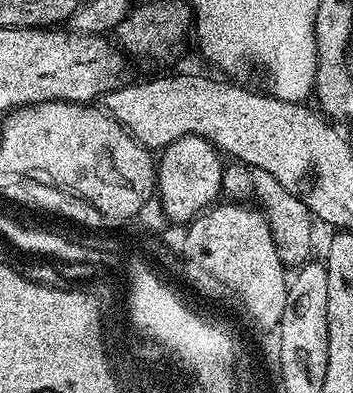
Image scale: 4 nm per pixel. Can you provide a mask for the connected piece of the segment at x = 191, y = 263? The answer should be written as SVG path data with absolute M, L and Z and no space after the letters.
M218 202L189 221L185 225L186 237L182 240L182 246L180 245L181 263L184 265L184 276L198 284L200 291L218 292L223 284L232 298L248 300L249 306L245 315L256 327L274 330L284 314L288 268L282 264L277 253L269 222L257 207L249 208L250 206L246 202Z

